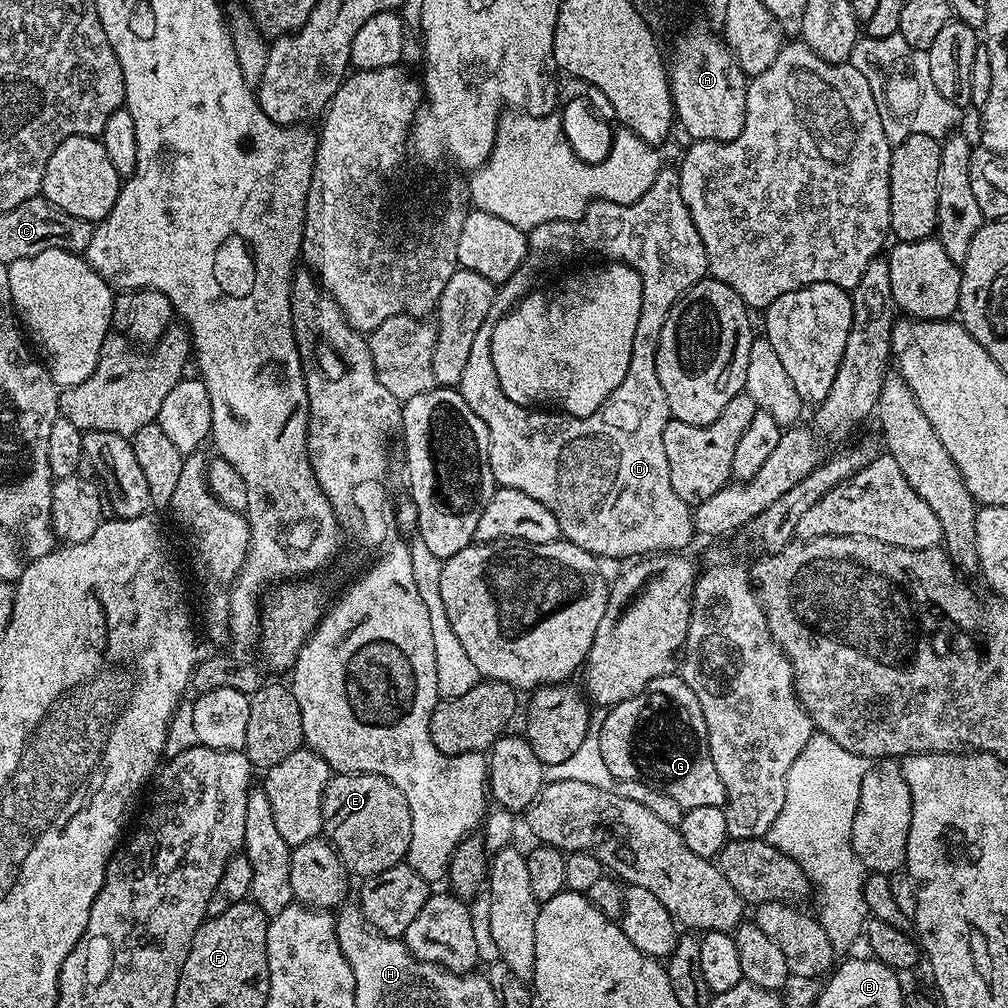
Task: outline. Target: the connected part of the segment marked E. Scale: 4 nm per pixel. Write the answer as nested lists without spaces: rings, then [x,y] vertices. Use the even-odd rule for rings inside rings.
[[[349,772],[333,775],[326,790],[322,794],[322,832],[329,844],[340,855],[344,868],[353,877],[367,878],[382,870],[390,870],[390,866],[405,863],[410,846],[410,806],[398,790],[384,776],[375,776],[369,772]]]

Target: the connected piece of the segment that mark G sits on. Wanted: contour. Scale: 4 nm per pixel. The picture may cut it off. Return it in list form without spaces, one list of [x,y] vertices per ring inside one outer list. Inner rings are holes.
[[[679,675],[659,676],[650,682],[650,686],[646,686],[646,690],[642,690],[642,694],[634,694],[634,698],[626,698],[626,702],[613,704],[606,714],[600,738],[602,759],[613,781],[646,782],[646,786],[654,786],[654,790],[670,794],[670,798],[674,798],[674,802],[685,810],[694,806],[721,806],[725,803],[722,778],[718,778],[714,758],[710,758],[708,753],[708,731],[702,718],[702,706],[698,706],[694,690],[690,690],[690,686],[686,686]]]

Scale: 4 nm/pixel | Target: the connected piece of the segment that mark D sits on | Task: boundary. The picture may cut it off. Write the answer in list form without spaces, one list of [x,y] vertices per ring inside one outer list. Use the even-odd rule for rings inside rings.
[[[661,167],[654,186],[638,202],[615,204],[594,200],[580,219],[542,222],[542,226],[531,228],[527,237],[529,269],[544,268],[583,252],[593,252],[604,256],[600,258],[605,261],[628,264],[640,275],[644,296],[638,326],[634,329],[634,343],[630,346],[626,378],[618,382],[618,390],[594,414],[565,416],[542,410],[542,432],[546,428],[546,436],[532,432],[532,420],[528,416],[533,409],[510,402],[502,394],[492,361],[493,322],[501,320],[530,291],[529,269],[522,267],[499,285],[488,319],[482,322],[478,334],[474,334],[474,346],[470,346],[470,355],[466,357],[458,391],[466,406],[486,422],[490,470],[499,487],[522,490],[522,494],[538,498],[542,506],[559,516],[567,527],[568,524],[572,527],[566,538],[592,556],[600,558],[621,552],[632,556],[628,558],[643,558],[649,555],[650,548],[640,540],[652,540],[655,536],[668,540],[671,536],[688,536],[694,532],[693,509],[670,486],[670,462],[666,462],[666,446],[662,442],[670,413],[666,390],[658,382],[658,342],[664,321],[658,318],[653,325],[650,322],[652,304],[661,304],[664,310],[671,308],[684,297],[686,290],[709,275],[702,238],[698,238],[690,210],[682,202],[679,171],[675,167]],[[550,447],[556,456],[552,468],[548,468]],[[567,458],[568,476],[572,480],[556,480]]]

